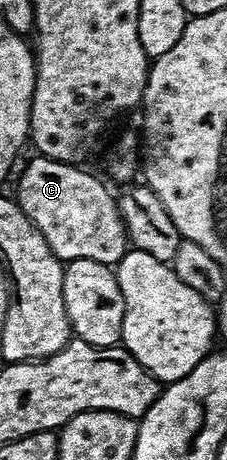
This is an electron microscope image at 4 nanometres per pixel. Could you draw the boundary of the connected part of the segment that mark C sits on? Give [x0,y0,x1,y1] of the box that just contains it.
[18,156,128,268]

